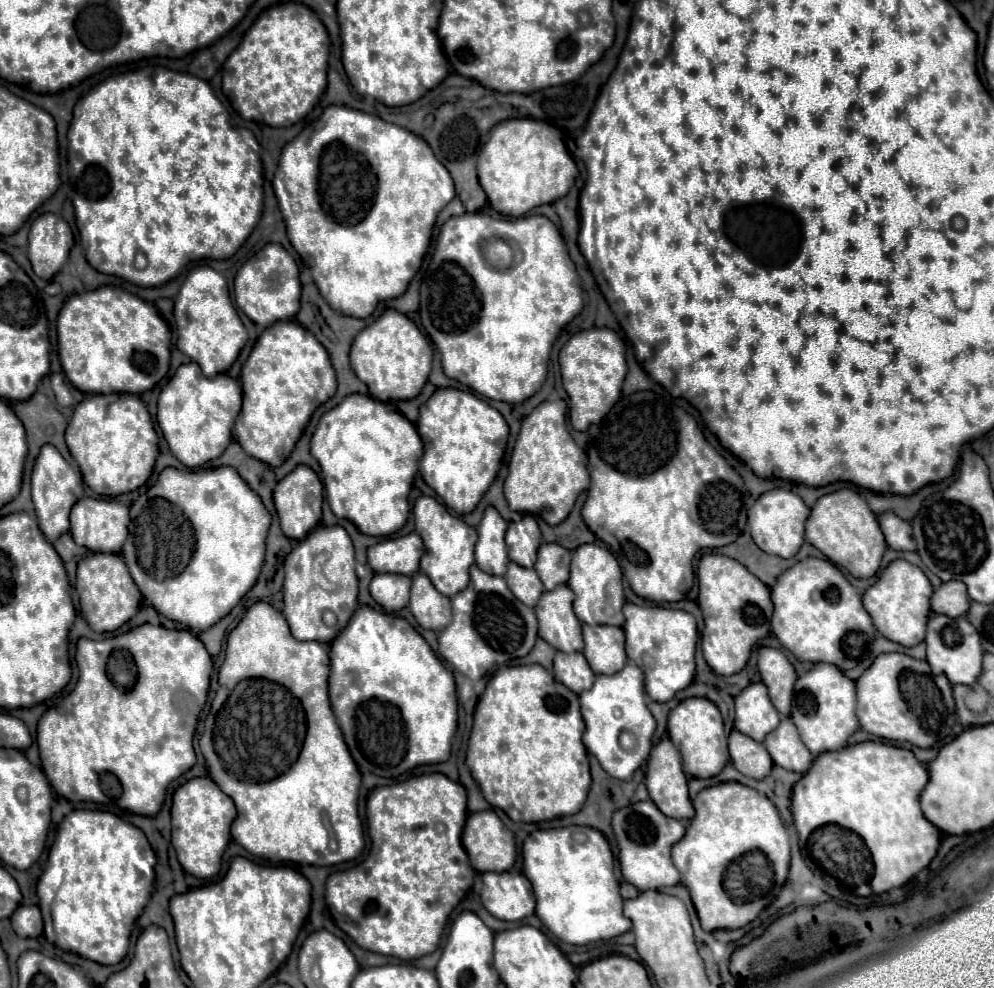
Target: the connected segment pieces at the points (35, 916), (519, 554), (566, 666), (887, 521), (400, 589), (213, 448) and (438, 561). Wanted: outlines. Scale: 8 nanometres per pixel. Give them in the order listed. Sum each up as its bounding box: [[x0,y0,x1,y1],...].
[[11,906,43,938],[507,522,537,568],[553,652,595,694],[879,512,915,550],[369,574,411,612],[157,362,241,468],[413,496,477,596]]

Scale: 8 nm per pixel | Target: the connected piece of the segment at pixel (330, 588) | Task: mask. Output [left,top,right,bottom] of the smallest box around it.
[283,526,359,644]

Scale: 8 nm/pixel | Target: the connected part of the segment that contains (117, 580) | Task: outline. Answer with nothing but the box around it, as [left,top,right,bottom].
[75,554,141,632]

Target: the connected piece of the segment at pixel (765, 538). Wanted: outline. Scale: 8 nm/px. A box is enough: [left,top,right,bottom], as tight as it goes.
[747,488,809,558]

